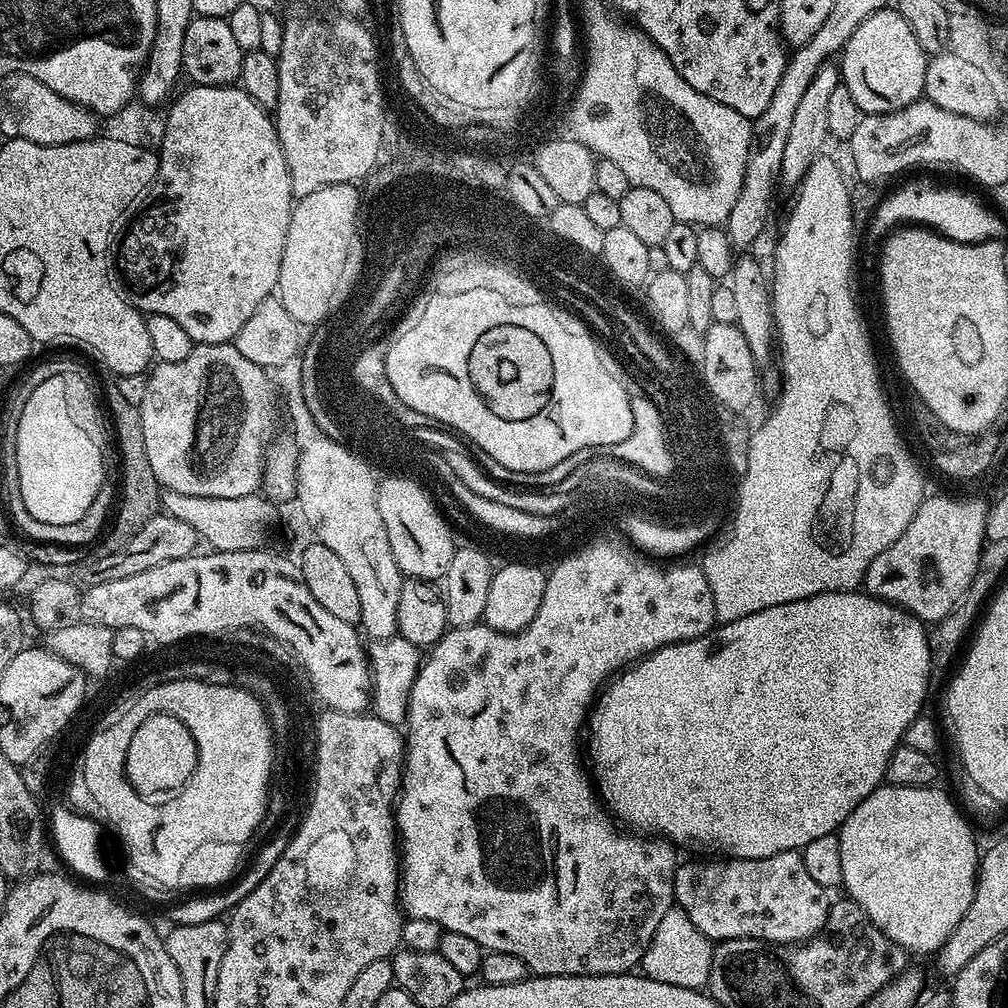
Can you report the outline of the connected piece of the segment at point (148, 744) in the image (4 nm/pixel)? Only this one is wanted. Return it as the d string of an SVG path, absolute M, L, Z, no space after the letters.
M159 712L146 718L146 722L134 730L130 746L126 746L124 777L137 797L160 798L165 794L179 792L194 774L199 760L200 751L194 742L192 729L186 727L184 721Z

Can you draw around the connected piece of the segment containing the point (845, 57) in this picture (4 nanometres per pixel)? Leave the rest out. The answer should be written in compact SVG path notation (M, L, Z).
M886 7L870 14L870 18L866 18L862 26L850 34L839 57L838 67L842 83L850 90L854 102L858 102L861 113L873 112L873 117L879 118L890 112L911 108L924 96L929 59L929 53L918 46L918 38L914 38L914 30L910 30L906 18Z

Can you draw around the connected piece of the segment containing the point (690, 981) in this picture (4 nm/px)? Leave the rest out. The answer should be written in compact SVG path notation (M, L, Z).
M673 906L666 914L662 914L662 922L658 922L658 930L654 930L654 938L640 959L639 967L643 975L651 980L666 982L670 986L704 990L708 986L713 947L713 941L696 929L683 910Z

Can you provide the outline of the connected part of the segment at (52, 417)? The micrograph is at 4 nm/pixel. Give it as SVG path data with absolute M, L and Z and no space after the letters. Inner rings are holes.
M48 380L44 388L35 389L36 396L27 400L28 408L23 405L18 408L20 421L14 424L20 499L38 522L66 526L66 522L78 522L78 518L90 510L90 502L94 502L98 490L106 482L105 453L92 448L88 436L72 424L64 410L60 380Z

